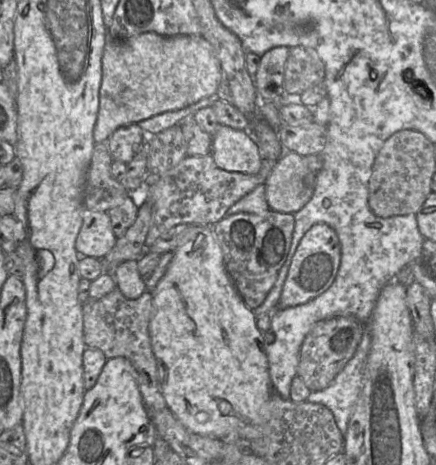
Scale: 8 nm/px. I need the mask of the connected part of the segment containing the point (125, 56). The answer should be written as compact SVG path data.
M147 32L125 40L107 38L102 55L99 111L93 132L95 144L106 143L119 127L138 124L164 112L178 111L203 98L216 96L220 79L220 63L210 44L200 35L161 36Z

